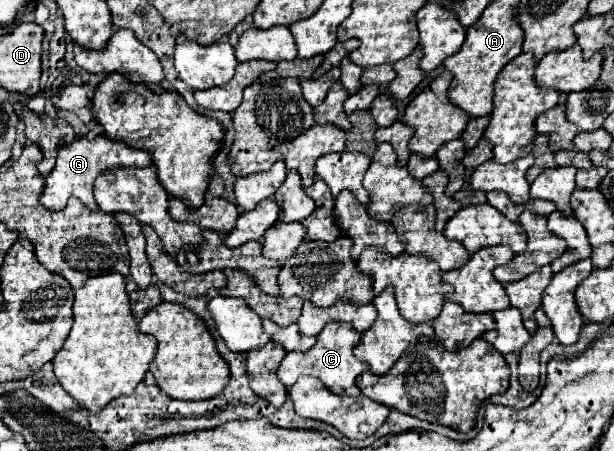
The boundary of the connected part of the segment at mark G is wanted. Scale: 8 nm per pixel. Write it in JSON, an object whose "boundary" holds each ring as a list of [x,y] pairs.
{"boundary":[[[98,135],[92,141],[84,137],[76,137],[72,143],[62,145],[58,149],[58,159],[54,169],[46,177],[46,189],[40,197],[40,203],[52,211],[60,211],[66,207],[66,201],[70,197],[78,197],[88,209],[96,209],[92,183],[100,173],[116,167],[148,167],[148,165],[152,165],[152,157],[148,157],[148,153],[140,153],[138,149],[128,149],[128,145],[120,145],[118,141],[112,141],[104,135]]]}

